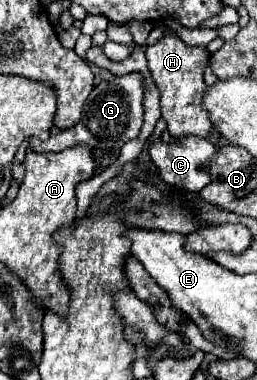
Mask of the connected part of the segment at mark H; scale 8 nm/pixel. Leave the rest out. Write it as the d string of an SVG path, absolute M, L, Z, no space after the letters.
M165 32L161 40L147 46L147 60L149 70L155 80L155 84L161 90L161 114L167 122L167 130L175 140L195 134L199 138L207 138L211 132L211 120L209 112L203 108L203 94L205 94L205 82L203 72L209 62L209 54L205 46L187 46L177 34Z

